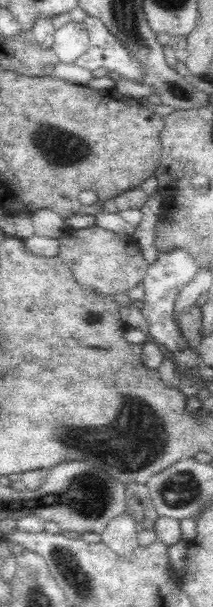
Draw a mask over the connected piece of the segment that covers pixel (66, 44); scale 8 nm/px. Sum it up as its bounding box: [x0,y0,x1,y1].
[51,22,89,65]

